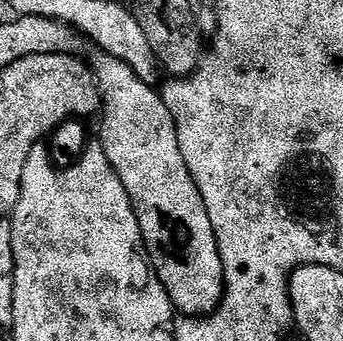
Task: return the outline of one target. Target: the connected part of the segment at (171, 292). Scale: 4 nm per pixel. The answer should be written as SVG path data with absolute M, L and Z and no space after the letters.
M98 52L95 55L94 62L92 61L92 69L94 80L98 83L100 115L102 114L102 138L100 138L100 144L104 148L104 156L108 158L108 164L112 166L116 172L116 176L120 180L120 184L124 186L124 192L130 197L134 215L140 224L142 245L149 257L150 265L154 268L154 275L158 277L160 284L164 284L164 288L170 297L170 303L174 305L175 311L179 315L187 318L201 318L207 314L212 314L214 309L222 302L222 292L225 289L222 261L220 260L218 245L216 244L216 232L212 232L212 220L208 220L208 208L204 208L204 200L200 196L200 192L196 188L196 184L192 180L188 168L184 164L184 156L180 152L180 144L178 143L178 133L174 127L174 117L168 112L168 108L162 102L161 93L157 89L153 90L150 87L152 85L149 81L139 79L129 67L109 57L106 53Z

